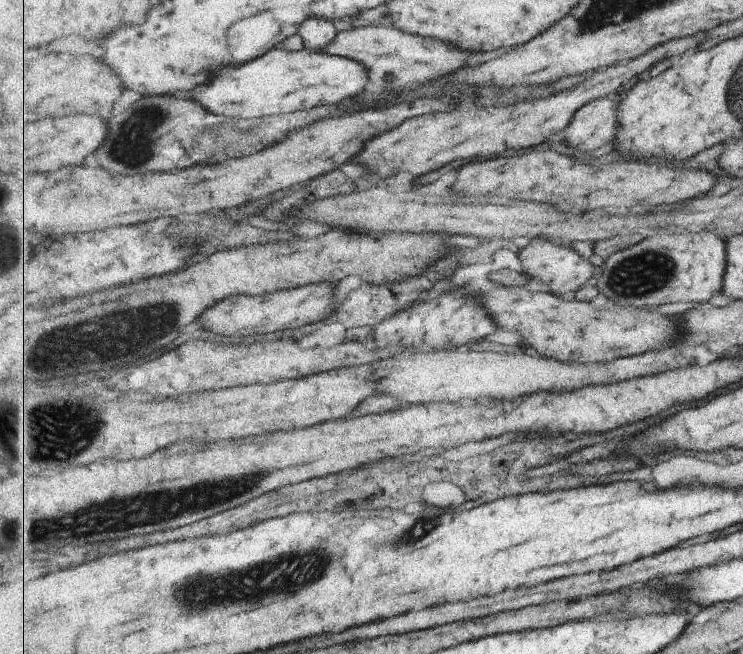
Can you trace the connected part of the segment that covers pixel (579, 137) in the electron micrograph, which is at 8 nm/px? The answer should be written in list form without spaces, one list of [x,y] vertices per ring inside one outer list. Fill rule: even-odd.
[[[600,98],[579,108],[564,133],[567,147],[595,153],[611,147],[619,134],[619,104],[611,98]]]

